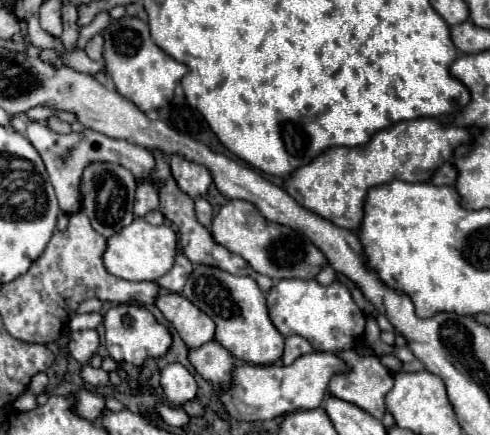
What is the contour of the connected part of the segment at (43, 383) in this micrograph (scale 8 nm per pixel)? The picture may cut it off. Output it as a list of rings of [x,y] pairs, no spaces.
[[[37,373],[37,375],[31,379],[31,383],[29,383],[29,391],[31,391],[33,395],[43,393],[45,387],[47,387],[47,373]]]

